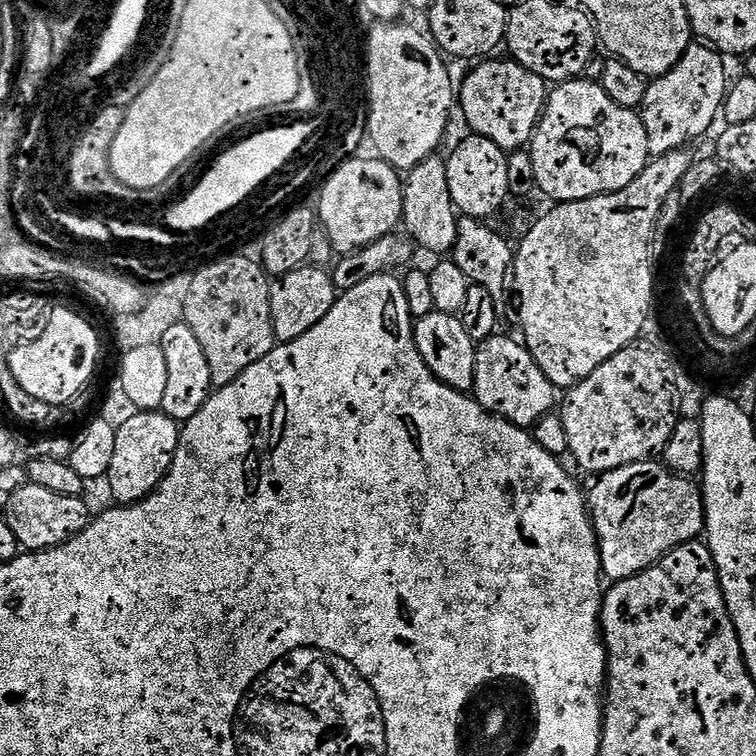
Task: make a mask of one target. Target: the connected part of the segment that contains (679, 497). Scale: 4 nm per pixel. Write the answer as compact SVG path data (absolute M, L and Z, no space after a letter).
M655 459L622 466L618 470L601 472L595 477L596 485L587 493L588 509L600 546L602 572L615 582L636 576L654 566L663 556L669 556L678 546L699 541L706 532L704 494L699 483L687 475L672 471L667 464Z

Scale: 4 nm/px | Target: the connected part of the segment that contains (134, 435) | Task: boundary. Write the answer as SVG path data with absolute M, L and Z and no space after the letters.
M163 410L137 411L124 425L116 428L114 458L106 477L112 487L112 496L117 505L139 504L155 492L172 468L172 458L180 451L181 425L170 419Z

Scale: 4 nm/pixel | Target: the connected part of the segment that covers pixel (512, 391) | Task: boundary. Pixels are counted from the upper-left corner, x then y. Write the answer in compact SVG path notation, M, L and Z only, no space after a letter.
M495 334L484 341L476 366L474 399L501 420L509 420L519 428L532 430L552 407L557 407L558 390L550 378L546 378L527 347L519 339L516 340Z

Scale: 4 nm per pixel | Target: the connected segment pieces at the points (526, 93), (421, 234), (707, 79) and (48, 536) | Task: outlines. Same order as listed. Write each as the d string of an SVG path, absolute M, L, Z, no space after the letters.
M488 58L475 65L476 76L473 80L468 80L464 84L464 89L458 92L458 108L464 111L464 120L472 127L471 131L478 136L490 138L499 148L513 150L531 145L532 137L536 135L536 128L540 125L540 119L544 114L544 107L548 103L550 93L549 85L538 74L526 70L526 66L517 64L511 58L496 60Z
M439 156L425 159L411 169L405 183L404 224L413 241L438 255L455 249L460 235L460 216L450 192L447 161Z
M693 42L684 57L665 76L655 77L646 90L642 105L644 125L648 131L648 150L653 157L679 153L679 148L695 142L712 128L721 115L730 79L725 57L704 42Z
M27 483L10 496L7 501L6 519L18 538L21 549L29 552L42 552L45 548L57 548L67 540L73 540L90 523L87 499L66 494L54 494L46 486Z

